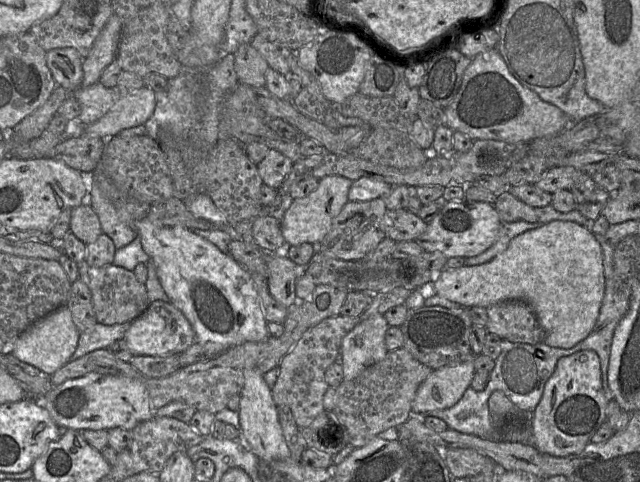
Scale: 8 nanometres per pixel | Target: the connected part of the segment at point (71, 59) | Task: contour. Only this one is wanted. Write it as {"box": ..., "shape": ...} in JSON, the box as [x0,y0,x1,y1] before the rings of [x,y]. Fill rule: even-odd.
{"box":[46,47,83,91],"shape":[[[71,47],[55,48],[46,52],[46,63],[57,86],[68,91],[81,87],[83,58]]]}

